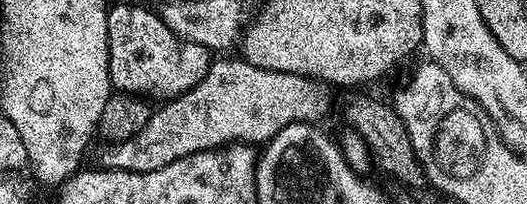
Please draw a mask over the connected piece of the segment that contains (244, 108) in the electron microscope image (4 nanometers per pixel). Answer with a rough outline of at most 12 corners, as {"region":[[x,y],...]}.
{"region":[[214,59],[100,167],[159,170],[321,122],[311,77]]}

